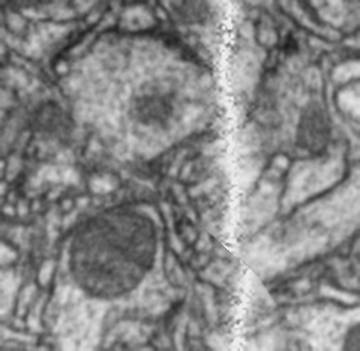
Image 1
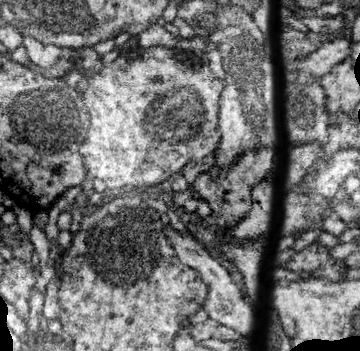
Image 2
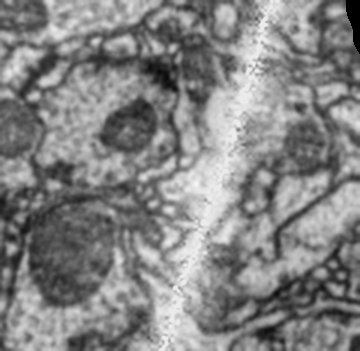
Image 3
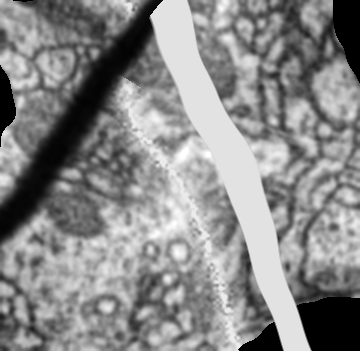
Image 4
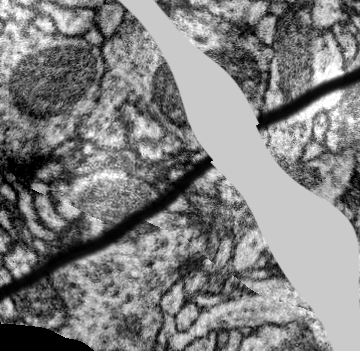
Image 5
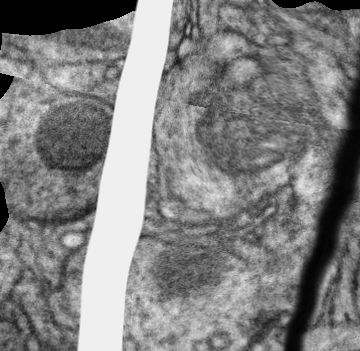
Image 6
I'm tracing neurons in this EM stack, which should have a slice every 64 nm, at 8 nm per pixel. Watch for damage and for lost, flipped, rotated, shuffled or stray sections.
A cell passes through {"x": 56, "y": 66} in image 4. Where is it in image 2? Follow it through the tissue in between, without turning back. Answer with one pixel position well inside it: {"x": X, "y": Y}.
{"x": 44, "y": 57}

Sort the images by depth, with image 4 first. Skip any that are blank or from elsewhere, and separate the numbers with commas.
4, 6, 5, 2, 3, 1

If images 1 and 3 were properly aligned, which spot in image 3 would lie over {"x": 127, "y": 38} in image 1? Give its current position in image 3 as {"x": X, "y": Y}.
{"x": 105, "y": 69}

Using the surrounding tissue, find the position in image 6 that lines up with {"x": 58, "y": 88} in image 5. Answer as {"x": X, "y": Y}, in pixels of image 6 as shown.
{"x": 81, "y": 144}

